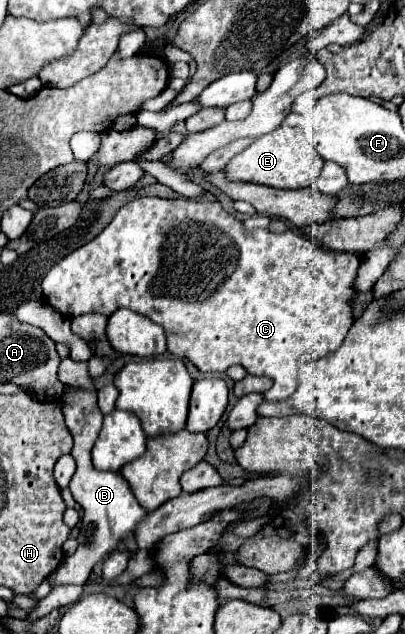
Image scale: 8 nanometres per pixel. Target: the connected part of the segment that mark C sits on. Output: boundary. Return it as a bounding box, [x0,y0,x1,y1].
[41,197,359,401]

